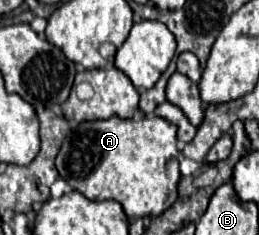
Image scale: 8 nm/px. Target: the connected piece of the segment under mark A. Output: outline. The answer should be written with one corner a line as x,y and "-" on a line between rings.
110,117
106,121
86,121
80,123
66,141
56,157
56,169
68,185
92,201
114,199
122,205
128,217
158,217
176,201
176,185
180,181
178,169
178,155
176,149
176,127
162,117
144,117
140,121
134,119
120,119

